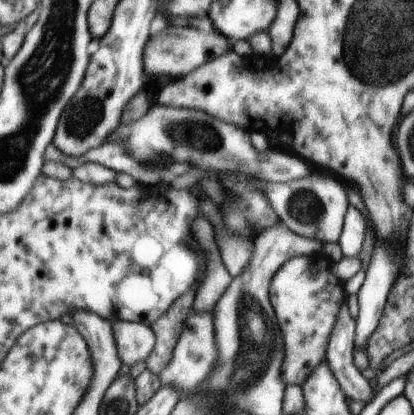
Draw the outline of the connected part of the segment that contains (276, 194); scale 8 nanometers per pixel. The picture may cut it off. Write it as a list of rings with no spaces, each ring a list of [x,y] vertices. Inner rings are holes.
[[[312,168],[306,176],[281,183],[278,181],[256,180],[256,187],[274,204],[274,212],[292,232],[300,236],[317,240],[320,244],[337,242],[342,225],[343,216],[349,207],[344,188],[320,169]]]

